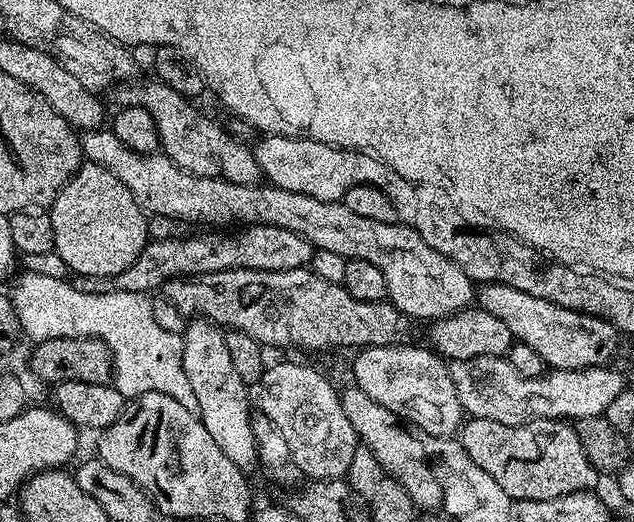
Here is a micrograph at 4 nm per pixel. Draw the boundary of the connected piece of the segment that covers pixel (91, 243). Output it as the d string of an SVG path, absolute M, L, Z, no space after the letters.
M91 162L81 163L78 171L62 186L60 193L54 197L50 205L50 215L54 226L54 250L70 266L72 272L87 276L113 276L122 274L150 239L150 220L144 209L134 202L134 194L110 174L102 166Z

